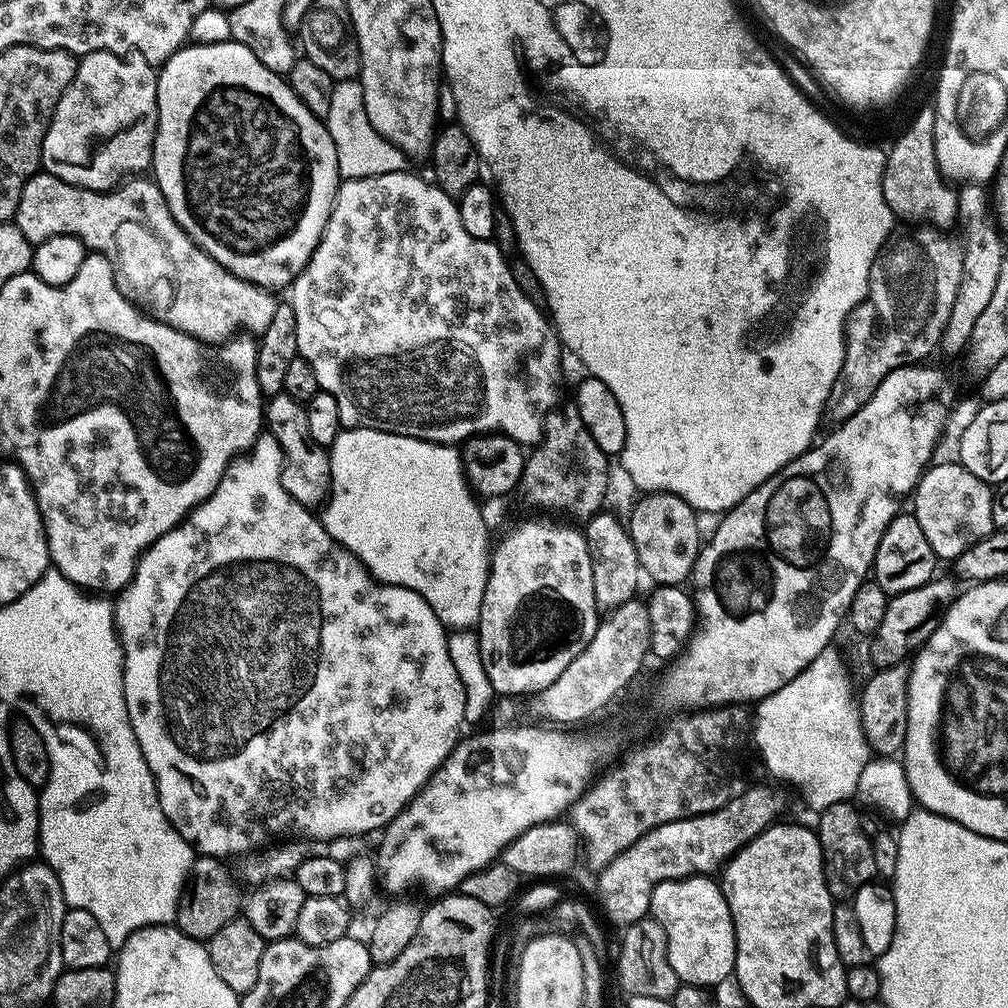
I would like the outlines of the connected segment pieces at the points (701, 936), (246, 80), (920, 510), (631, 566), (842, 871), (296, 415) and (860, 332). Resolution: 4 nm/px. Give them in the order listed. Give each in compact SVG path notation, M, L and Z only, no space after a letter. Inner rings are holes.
M707 875L686 876L682 880L667 880L654 890L651 919L657 920L666 934L670 966L681 984L708 988L733 975L736 967L736 935L730 906L723 887Z
M195 43L177 50L175 56L159 69L158 79L158 126L152 147L151 175L156 185L162 190L166 198L166 206L170 214L174 214L178 226L182 226L184 233L193 240L206 254L210 254L226 270L230 270L238 278L249 280L259 288L277 290L287 289L296 273L304 269L310 262L312 249L320 245L320 234L326 230L330 201L340 189L342 177L338 170L338 154L328 139L327 127L322 126L319 119L313 118L304 111L303 104L297 101L294 90L288 86L287 79L274 78L273 73L258 64L248 49L233 46L231 43L205 46Z
M936 462L929 467L915 486L911 511L918 518L918 526L922 526L922 534L926 534L926 542L930 542L937 558L954 562L963 552L970 550L974 542L994 531L993 495L993 485L982 482L982 478L974 478L974 474L959 462Z
M608 511L597 512L587 521L588 528L583 529L594 570L594 598L597 609L600 610L611 610L633 599L639 593L636 591L640 588L640 580L642 581L638 550L634 550L634 542L625 521Z
M851 803L835 804L819 813L820 849L824 859L824 876L833 897L851 898L863 884L869 883L876 876L872 840L862 834L861 813L852 809Z
M280 392L267 401L264 409L263 423L267 431L278 442L278 446L284 455L284 465L280 467L282 486L286 494L290 494L295 500L312 510L323 505L326 500L326 490L331 489L332 475L330 474L330 462L328 461L329 449L318 446L314 438L310 438L310 426L306 423L306 410L294 398Z
M926 223L919 226L900 226L900 228L889 235L886 243L881 247L880 253L872 258L870 266L870 274L868 275L868 299L863 300L851 314L848 316L846 325L846 335L844 337L844 365L840 371L840 377L836 379L834 389L834 399L830 404L830 416L836 419L836 422L849 420L858 410L862 410L862 406L866 406L866 402L870 402L870 398L874 394L874 390L878 390L878 386L882 386L882 378L886 378L886 374L890 374L894 370L904 368L908 364L918 364L929 359L928 355L932 351L941 347L943 331L946 330L946 324L950 320L951 310L954 309L955 299L958 297L959 283L962 282L963 274L963 247L959 239L956 240L945 229L939 228Z

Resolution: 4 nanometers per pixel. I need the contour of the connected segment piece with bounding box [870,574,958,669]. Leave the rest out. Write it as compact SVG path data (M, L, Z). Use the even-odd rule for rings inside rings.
M937 575L922 586L914 590L897 592L889 599L886 614L882 618L882 626L878 626L870 640L872 664L877 669L903 664L909 659L910 654L919 652L927 645L928 639L935 634L937 626L940 625L940 619L944 617L946 610L950 610L958 595L957 581L949 576Z

